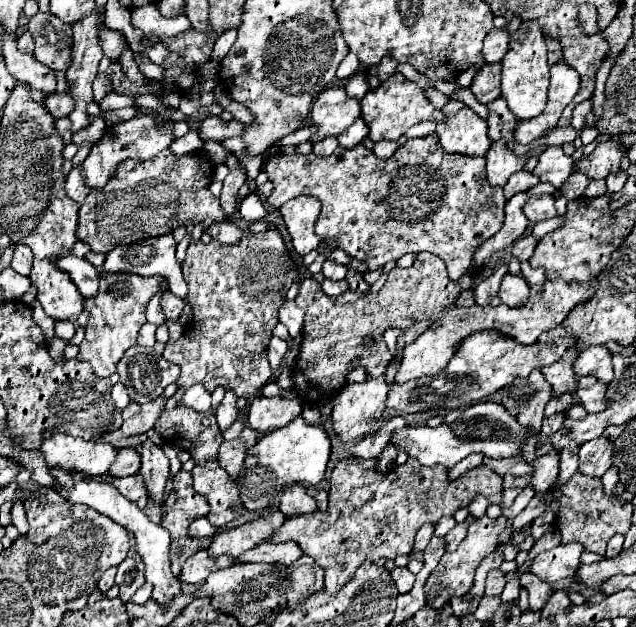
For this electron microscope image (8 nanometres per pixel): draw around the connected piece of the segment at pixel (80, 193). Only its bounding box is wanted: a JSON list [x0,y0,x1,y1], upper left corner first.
[65,164,91,205]

